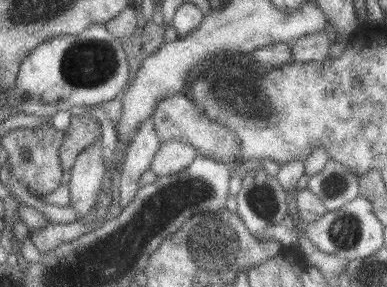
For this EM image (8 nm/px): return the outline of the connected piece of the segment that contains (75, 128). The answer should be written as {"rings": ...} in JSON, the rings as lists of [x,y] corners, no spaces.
{"rings":[[[70,115],[68,127],[63,131],[60,148],[57,151],[60,170],[69,173],[75,158],[85,147],[89,147],[93,140],[100,139],[100,126],[91,116]]]}

